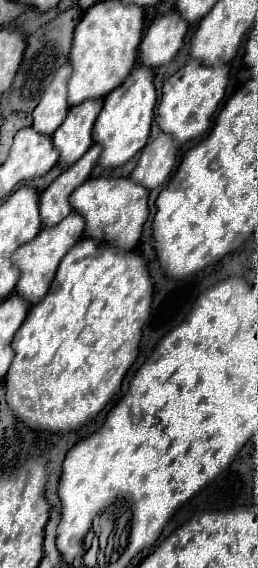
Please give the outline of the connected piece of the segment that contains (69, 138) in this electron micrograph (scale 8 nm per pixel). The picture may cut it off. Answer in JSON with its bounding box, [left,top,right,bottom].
[52,99,102,167]

